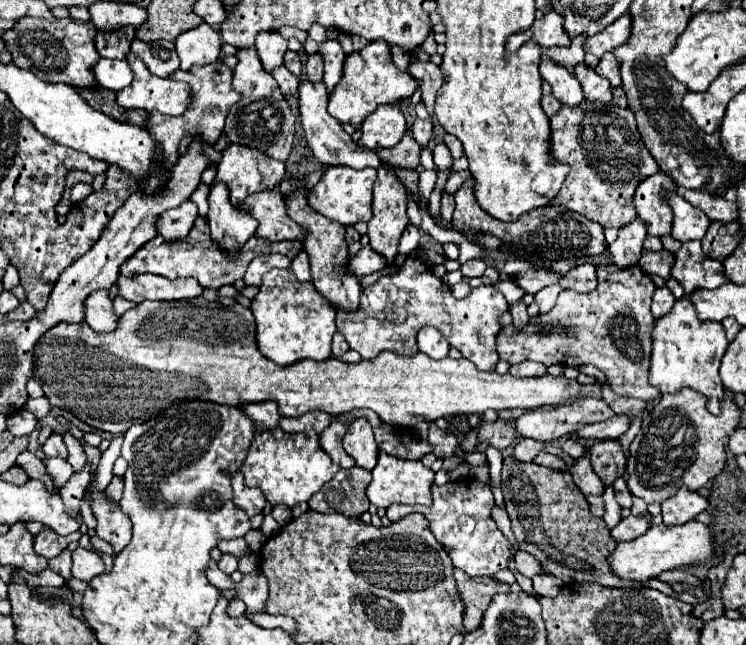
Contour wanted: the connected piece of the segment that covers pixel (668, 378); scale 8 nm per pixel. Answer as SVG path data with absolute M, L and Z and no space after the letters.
M689 294L675 300L671 312L655 320L653 328L653 354L649 368L649 382L661 394L673 394L685 386L707 396L707 408L719 414L719 404L723 398L723 384L719 378L719 364L725 354L729 340L719 322L699 320Z

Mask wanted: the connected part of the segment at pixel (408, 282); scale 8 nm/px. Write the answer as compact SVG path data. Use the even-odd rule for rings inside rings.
M415 252L405 258L395 274L381 276L373 286L363 288L357 314L341 314L341 310L337 310L337 330L345 336L351 350L371 360L383 350L391 350L399 356L417 354L417 332L425 326L433 326L479 370L495 370L499 362L499 318L507 310L509 304L505 296L493 286L473 288L467 298L455 300L449 286L443 284L443 280L433 274L433 268Z

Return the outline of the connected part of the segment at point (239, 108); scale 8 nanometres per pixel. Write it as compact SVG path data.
M253 46L241 48L237 58L239 58L239 64L233 70L233 90L237 90L241 94L241 100L237 104L233 104L231 112L227 114L225 136L233 144L245 144L249 148L259 148L269 158L287 162L291 148L293 148L295 116L293 116L285 96L277 88L277 82L273 80L273 76L261 68L255 48Z

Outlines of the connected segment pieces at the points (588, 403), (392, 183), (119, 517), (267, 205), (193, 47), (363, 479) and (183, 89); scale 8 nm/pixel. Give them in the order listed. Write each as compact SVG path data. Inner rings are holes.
M581 398L559 408L527 410L515 420L515 432L523 438L535 438L539 442L553 442L565 434L573 434L585 424L603 422L615 416L615 412L597 398Z
M381 166L377 170L377 180L373 186L373 218L367 222L369 224L367 236L369 236L371 248L391 262L397 256L399 238L401 238L405 226L409 224L405 210L407 210L407 188L403 186L403 182L397 178L397 174L389 166Z
M105 492L93 496L93 514L97 518L97 528L95 528L97 536L109 542L115 554L121 552L125 544L129 544L131 540L129 516L125 516L125 512L121 512L119 508L113 510L111 504L107 502Z
M279 190L269 192L257 192L249 196L243 204L245 210L249 210L257 220L259 228L255 236L281 242L281 240L305 240L305 228L297 226L289 214L287 214L287 200Z
M205 22L199 24L197 28L183 32L175 40L175 48L177 48L179 60L181 60L179 68L189 70L191 66L215 64L221 44L223 44L221 34Z
M353 466L349 470L341 470L317 494L313 494L313 500L309 500L307 504L311 510L317 510L317 512L341 512L349 516L361 516L369 508L369 500L365 494L369 482L371 482L371 472L367 468Z
M127 54L133 70L133 84L117 92L117 104L123 108L141 108L147 112L161 112L165 116L179 116L189 106L189 86L159 78L147 72L145 64L133 54Z

